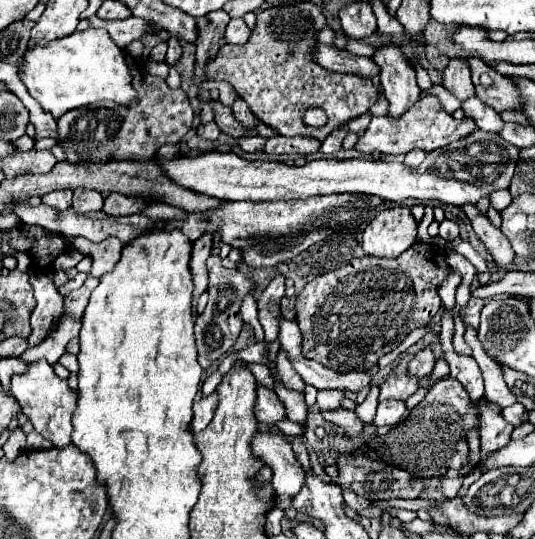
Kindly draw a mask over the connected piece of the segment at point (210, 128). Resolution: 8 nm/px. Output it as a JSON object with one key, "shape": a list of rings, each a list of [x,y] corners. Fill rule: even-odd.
{"shape":[[[212,121],[212,123],[206,123],[206,125],[198,125],[198,127],[196,127],[196,133],[198,133],[200,137],[206,137],[206,139],[210,139],[210,141],[216,141],[218,135],[220,135],[220,129],[218,129],[218,125]]]}

